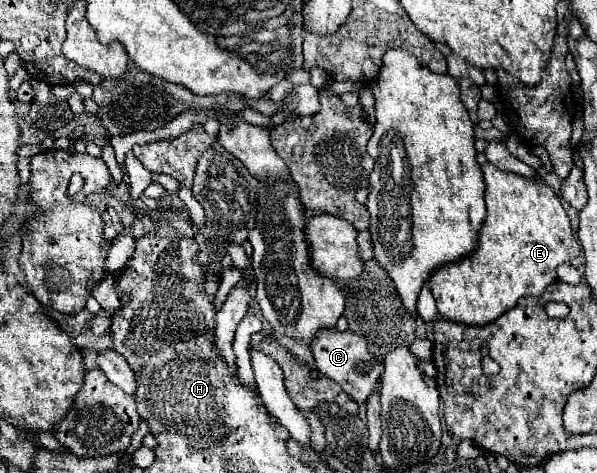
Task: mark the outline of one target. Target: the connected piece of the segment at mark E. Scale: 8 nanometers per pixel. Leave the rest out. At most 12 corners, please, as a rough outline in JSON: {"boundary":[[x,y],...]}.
{"boundary":[[490,163],[478,247],[428,283],[488,325],[580,253],[552,187]]}

